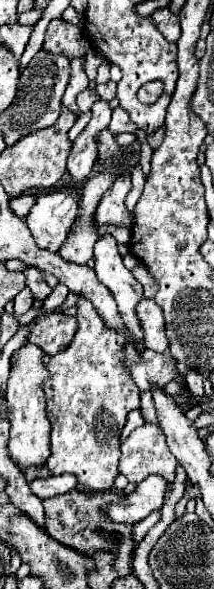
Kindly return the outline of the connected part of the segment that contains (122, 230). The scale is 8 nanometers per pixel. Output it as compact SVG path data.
M102 225L102 229L100 229L100 235L104 233L104 231L110 231L112 235L116 235L116 241L118 243L128 243L128 239L130 239L130 229L128 227L118 227L118 225Z

